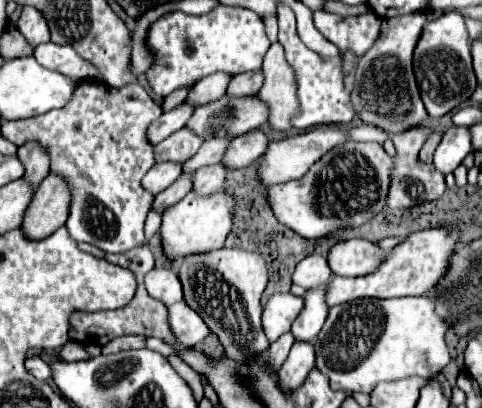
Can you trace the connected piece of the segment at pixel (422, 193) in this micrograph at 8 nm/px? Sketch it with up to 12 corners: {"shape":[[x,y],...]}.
{"shape":[[430,128],[396,132],[390,208],[434,202],[448,190],[436,166],[418,162]]}

